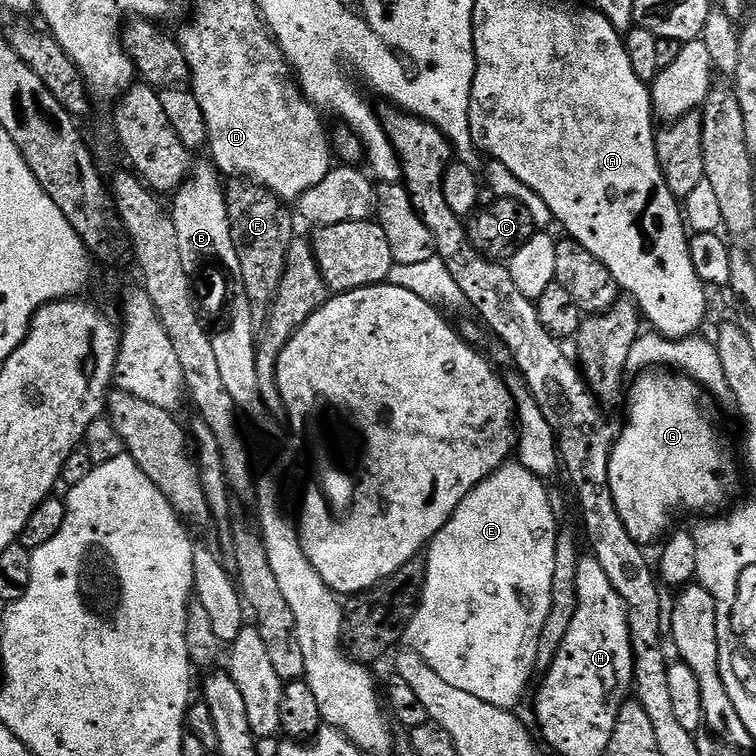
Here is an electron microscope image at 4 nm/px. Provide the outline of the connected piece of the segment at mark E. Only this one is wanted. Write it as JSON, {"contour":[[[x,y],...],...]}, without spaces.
{"contour":[[[509,462],[503,465],[490,478],[480,483],[471,494],[461,502],[458,510],[442,526],[442,530],[435,536],[426,552],[428,573],[424,579],[424,595],[420,598],[414,618],[410,622],[406,633],[407,639],[412,639],[411,647],[424,659],[432,670],[437,671],[442,679],[450,682],[457,690],[466,690],[466,694],[474,694],[474,698],[482,698],[482,702],[490,702],[490,706],[515,709],[516,703],[524,696],[528,683],[532,680],[532,672],[537,671],[536,659],[542,626],[546,626],[546,614],[550,614],[552,605],[552,591],[556,585],[556,512],[552,509],[552,500],[539,480],[537,473],[530,468],[523,468],[518,462]]]}

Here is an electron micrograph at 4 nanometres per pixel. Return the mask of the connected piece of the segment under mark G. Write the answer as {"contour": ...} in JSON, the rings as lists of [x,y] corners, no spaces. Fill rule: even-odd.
{"contour":[[[672,370],[652,371],[656,372],[648,372],[645,376],[638,377],[636,385],[634,385],[633,388],[631,385],[630,400],[632,396],[632,405],[628,408],[628,425],[626,425],[624,429],[622,427],[619,429],[618,435],[613,443],[612,457],[610,458],[610,478],[608,479],[608,485],[614,494],[614,506],[618,506],[618,514],[622,514],[622,522],[626,526],[630,538],[634,538],[641,546],[648,546],[651,540],[658,539],[657,541],[659,541],[661,537],[669,531],[668,523],[672,520],[672,512],[678,511],[679,508],[685,508],[688,512],[708,512],[704,514],[716,514],[721,511],[719,508],[722,507],[727,500],[732,499],[740,490],[739,474],[731,472],[731,470],[728,469],[732,464],[732,456],[724,449],[724,436],[720,433],[720,428],[716,425],[716,420],[712,417],[711,410],[704,405],[704,398],[706,399],[704,388],[695,382],[691,376],[685,374],[677,374]]]}

